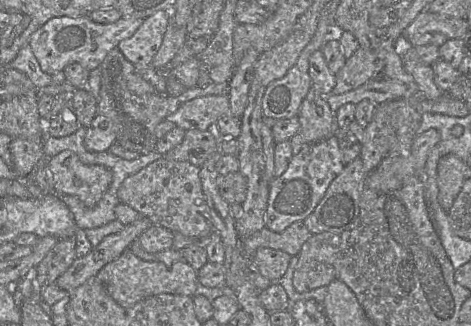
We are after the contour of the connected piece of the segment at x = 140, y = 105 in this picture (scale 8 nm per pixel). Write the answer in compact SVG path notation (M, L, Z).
M119 47L113 48L100 65L101 85L98 97L98 115L109 118L115 126L116 143L123 148L146 155L155 151L158 141L155 128L166 118L175 113L186 102L209 95L228 95L229 83L210 83L206 87L193 87L181 95L172 97L160 94L137 96L127 87L127 78L135 73L135 66L128 61Z

